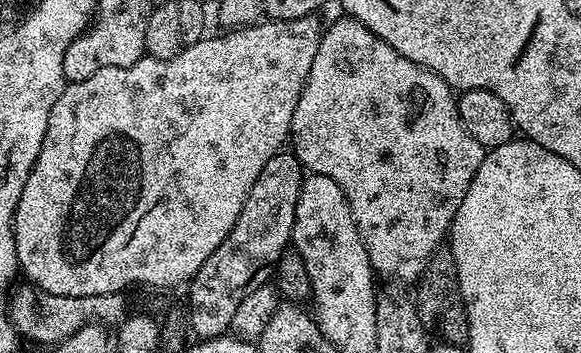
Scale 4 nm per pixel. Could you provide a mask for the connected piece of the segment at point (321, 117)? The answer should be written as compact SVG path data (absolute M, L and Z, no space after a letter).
M341 16L342 18L338 18L334 23L331 24L330 27L325 27L322 30L322 39L320 40L320 44L318 45L318 51L316 52L316 60L312 60L312 68L308 72L308 76L306 77L306 83L304 84L304 88L302 89L302 95L300 96L300 100L296 104L296 112L292 116L292 124L290 125L290 137L289 141L292 143L292 152L297 156L299 160L302 161L303 167L309 173L319 174L320 176L328 176L332 180L336 180L336 184L340 184L340 188L344 192L344 196L348 200L348 204L350 205L350 211L352 212L352 216L354 217L354 222L358 225L358 231L360 232L360 236L362 237L362 243L364 244L364 248L368 252L368 260L370 261L370 266L374 270L375 275L379 279L387 278L390 282L410 282L410 284L417 283L418 279L422 275L422 270L425 269L426 263L429 262L431 258L433 258L436 254L436 251L439 249L437 247L441 244L443 245L444 239L450 233L450 225L454 223L454 217L456 216L456 212L460 208L460 204L464 200L464 192L468 192L468 184L472 184L472 176L476 176L476 168L480 168L480 164L484 160L484 156L486 155L487 147L481 146L479 142L476 140L472 140L472 136L468 136L468 132L464 128L464 124L460 120L460 116L458 115L458 103L456 101L456 94L452 87L447 84L447 82L439 76L439 74L432 73L431 70L426 70L422 66L417 66L415 62L412 60L408 60L404 56L400 56L400 52L396 52L396 48L392 48L388 44L384 44L384 40L380 40L375 36L372 31L368 28L364 28L364 24L362 22L356 21L356 19L349 16Z

